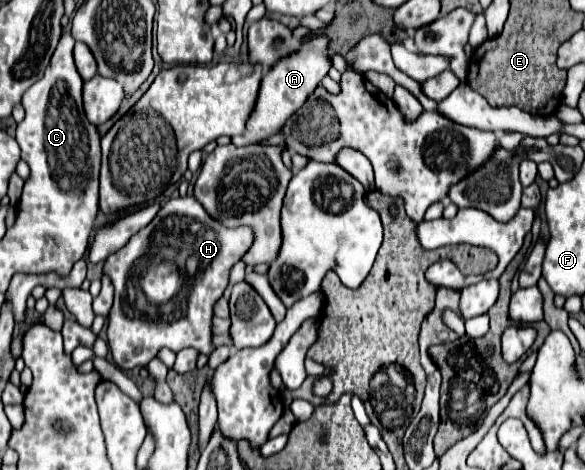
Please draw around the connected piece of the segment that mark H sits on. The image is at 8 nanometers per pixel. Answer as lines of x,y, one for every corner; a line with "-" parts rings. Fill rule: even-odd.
195,196
169,200
141,232
137,232
129,244
111,254
105,260
103,272
109,274
115,286
115,302
109,312
107,342
115,364
121,370
147,366
161,348
179,352
183,348
197,348
201,354
211,356
213,346
213,306
229,286
231,268
249,252
255,242
251,226
225,228
221,222
211,218

